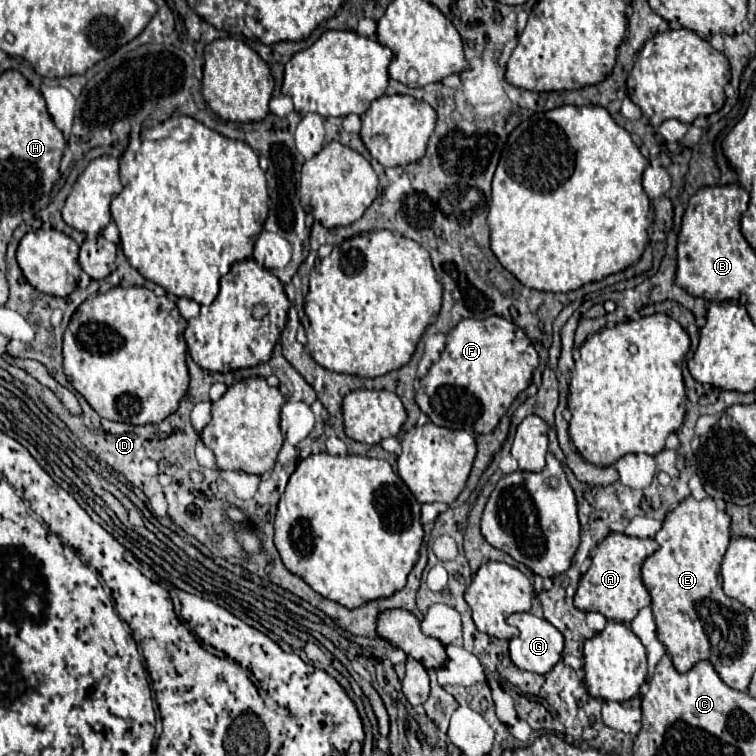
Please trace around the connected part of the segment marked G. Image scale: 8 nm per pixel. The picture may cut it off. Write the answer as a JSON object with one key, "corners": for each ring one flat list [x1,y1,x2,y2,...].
{"corners":[[516,613,516,615,510,615,508,617,508,623,514,625,514,627,518,627,518,631,520,631,520,635,510,641,510,657,512,657,512,663,518,669,544,675,544,673,548,673,562,659,564,637,546,619,536,617,534,613]]}

